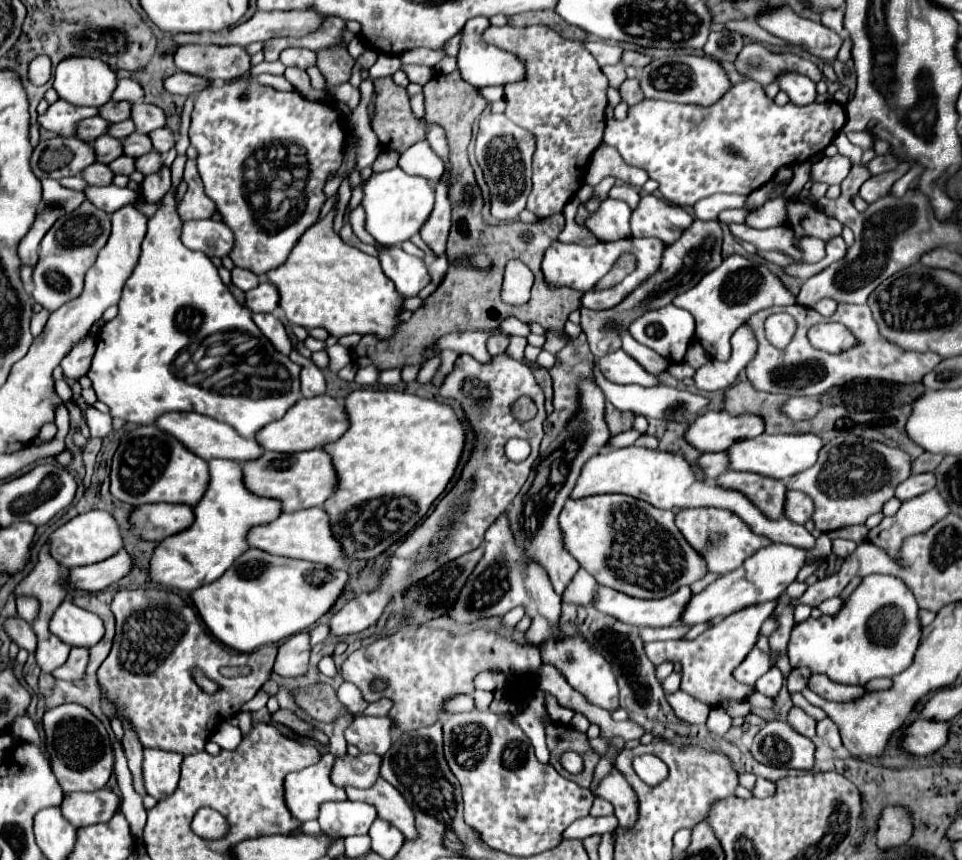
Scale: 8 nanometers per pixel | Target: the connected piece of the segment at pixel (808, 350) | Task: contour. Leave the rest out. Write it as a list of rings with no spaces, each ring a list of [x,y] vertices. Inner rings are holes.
[[[841,303],[837,307],[837,311],[829,317],[829,321],[845,323],[845,327],[849,331],[853,331],[857,345],[847,351],[833,355],[833,353],[819,351],[809,343],[809,339],[807,339],[809,327],[813,327],[815,323],[823,323],[823,321],[827,321],[823,315],[819,315],[815,309],[803,307],[803,305],[791,305],[785,309],[771,307],[771,309],[765,309],[763,313],[755,313],[755,317],[751,317],[749,325],[753,327],[753,331],[757,335],[759,351],[757,351],[755,359],[745,369],[753,387],[759,391],[767,391],[767,393],[785,393],[785,395],[795,395],[795,397],[799,397],[799,395],[821,397],[831,387],[843,385],[851,379],[881,379],[881,381],[893,381],[893,383],[917,383],[941,363],[941,355],[937,355],[937,353],[905,351],[897,343],[891,343],[885,337],[881,337],[877,321],[873,319],[869,305]],[[781,311],[787,311],[799,323],[799,329],[797,329],[793,341],[787,345],[787,349],[777,349],[773,345],[769,345],[769,341],[765,339],[765,329],[763,329],[765,319],[769,315],[781,313]]]

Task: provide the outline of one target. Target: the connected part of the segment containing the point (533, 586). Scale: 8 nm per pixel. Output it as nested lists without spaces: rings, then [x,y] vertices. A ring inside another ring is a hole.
[[[507,511],[501,513],[495,523],[487,529],[485,533],[485,555],[477,563],[475,571],[467,579],[467,585],[459,593],[451,617],[459,623],[473,623],[481,617],[495,617],[495,615],[505,615],[513,607],[525,607],[525,613],[533,619],[529,631],[527,631],[527,643],[539,645],[541,641],[555,637],[557,633],[561,635],[557,621],[559,621],[559,609],[561,609],[561,595],[555,593],[547,571],[543,565],[539,565],[535,559],[527,559],[525,551],[519,549]]]

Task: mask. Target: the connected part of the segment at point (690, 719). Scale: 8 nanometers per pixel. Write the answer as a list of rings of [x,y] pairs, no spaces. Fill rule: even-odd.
[[[681,689],[675,691],[675,693],[669,693],[669,695],[667,695],[667,701],[669,701],[669,705],[673,707],[675,715],[677,715],[681,721],[689,723],[689,725],[705,723],[705,721],[707,721],[707,715],[709,715],[709,711],[711,711],[711,707],[707,707],[707,705],[701,703],[701,701],[695,701],[691,695],[683,693]]]

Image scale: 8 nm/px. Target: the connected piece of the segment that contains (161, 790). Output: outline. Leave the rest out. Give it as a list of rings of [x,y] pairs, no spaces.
[[[143,749],[143,779],[145,789],[157,801],[169,797],[179,783],[179,771],[183,757],[175,751],[163,749]]]

